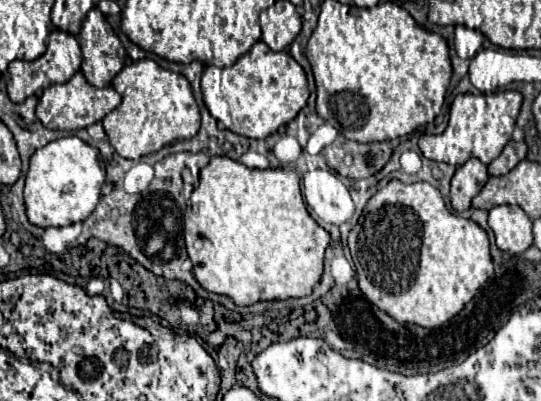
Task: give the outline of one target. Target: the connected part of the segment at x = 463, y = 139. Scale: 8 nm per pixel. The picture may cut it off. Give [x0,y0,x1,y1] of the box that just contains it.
[418,90,522,168]

